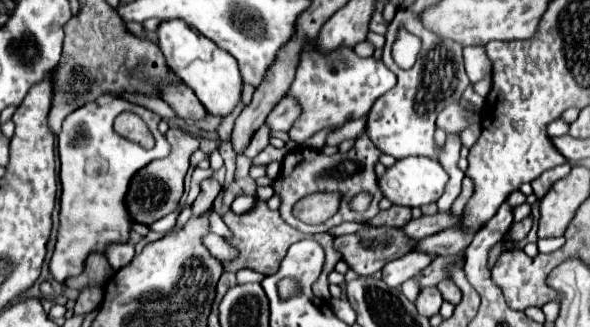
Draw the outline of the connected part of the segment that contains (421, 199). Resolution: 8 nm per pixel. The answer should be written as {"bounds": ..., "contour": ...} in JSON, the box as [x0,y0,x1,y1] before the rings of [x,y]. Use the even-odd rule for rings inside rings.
{"bounds":[379,157,449,207],"contour":[[[413,157],[413,159],[401,159],[393,167],[387,169],[383,177],[379,177],[379,187],[383,195],[395,203],[395,205],[405,205],[405,207],[423,207],[429,203],[435,203],[449,181],[449,173],[443,169],[443,165],[435,159],[425,159],[425,157]]]}

